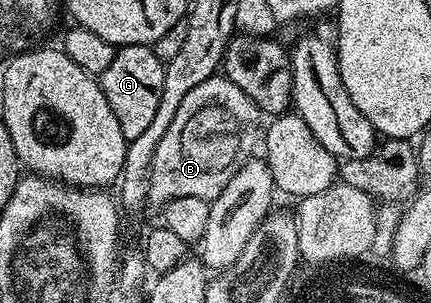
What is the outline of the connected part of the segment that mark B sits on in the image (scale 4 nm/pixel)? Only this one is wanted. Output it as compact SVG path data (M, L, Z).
M213 76L182 99L170 128L154 152L148 202L163 204L172 198L218 197L236 172L257 153L262 138L260 109L229 78Z

